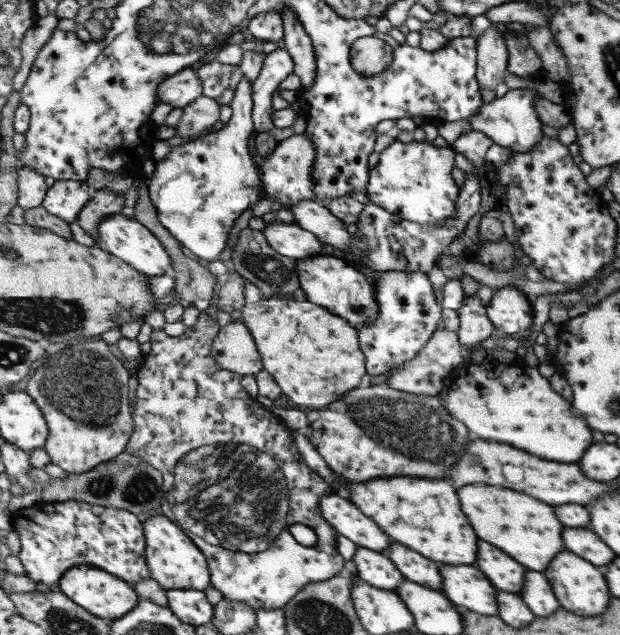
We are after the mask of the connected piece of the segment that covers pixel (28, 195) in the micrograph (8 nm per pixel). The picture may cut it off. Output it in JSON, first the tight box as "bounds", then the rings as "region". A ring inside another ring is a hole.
{"bounds":[17,163,48,211],"region":[[[19,163],[19,198],[17,206],[25,211],[44,204],[48,188],[45,177],[32,166]]]}

